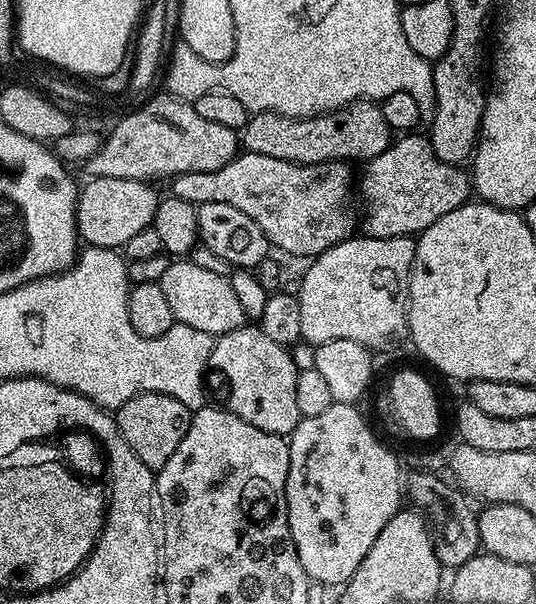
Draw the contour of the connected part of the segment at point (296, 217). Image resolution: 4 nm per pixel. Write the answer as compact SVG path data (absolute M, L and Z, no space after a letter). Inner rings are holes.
M241 151L220 170L202 170L181 176L171 177L171 195L182 198L182 202L205 204L206 202L226 202L242 210L249 218L258 222L262 234L266 234L273 249L281 248L292 256L315 258L330 250L338 242L349 239L358 228L358 212L352 209L354 200L354 176L352 180L351 163L331 160L321 164L295 164L282 162L282 158L266 158L266 154Z

